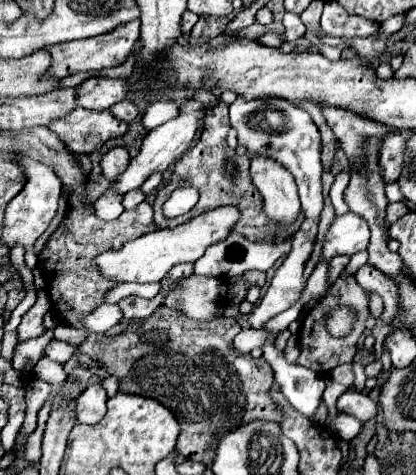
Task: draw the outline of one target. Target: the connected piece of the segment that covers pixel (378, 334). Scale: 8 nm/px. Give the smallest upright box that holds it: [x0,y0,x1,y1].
[371,318,392,359]

